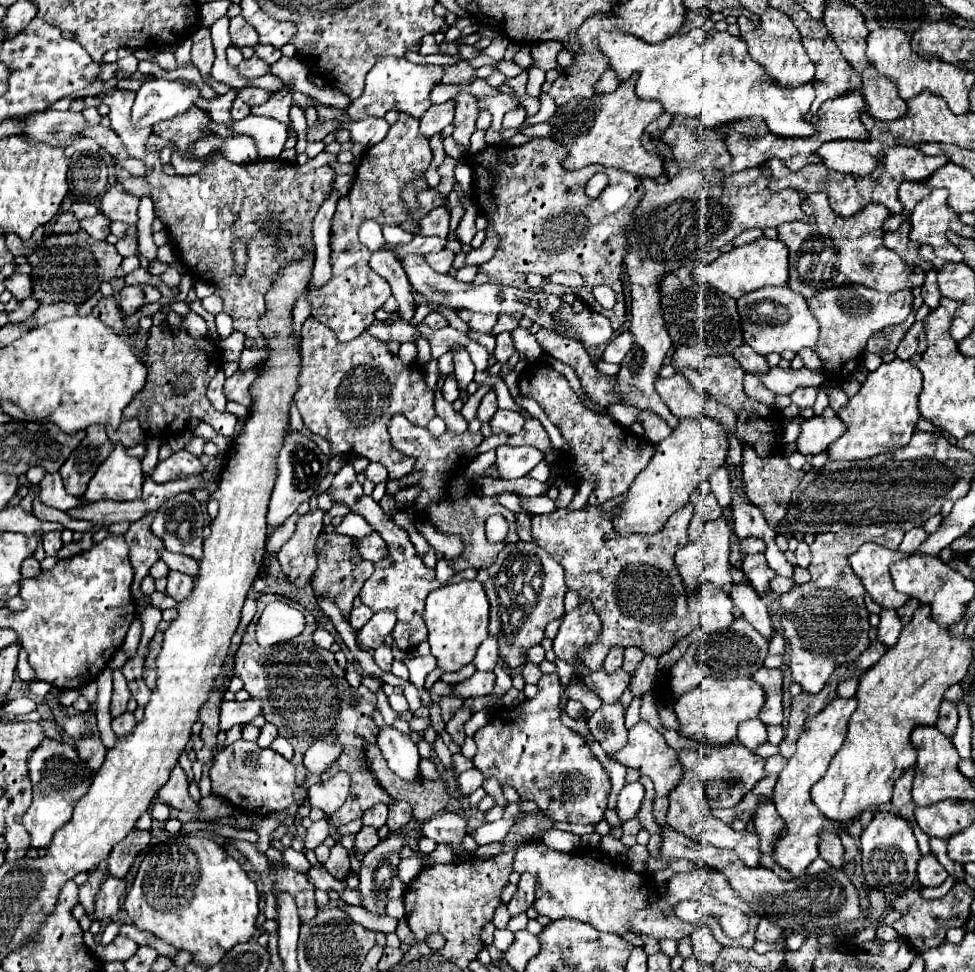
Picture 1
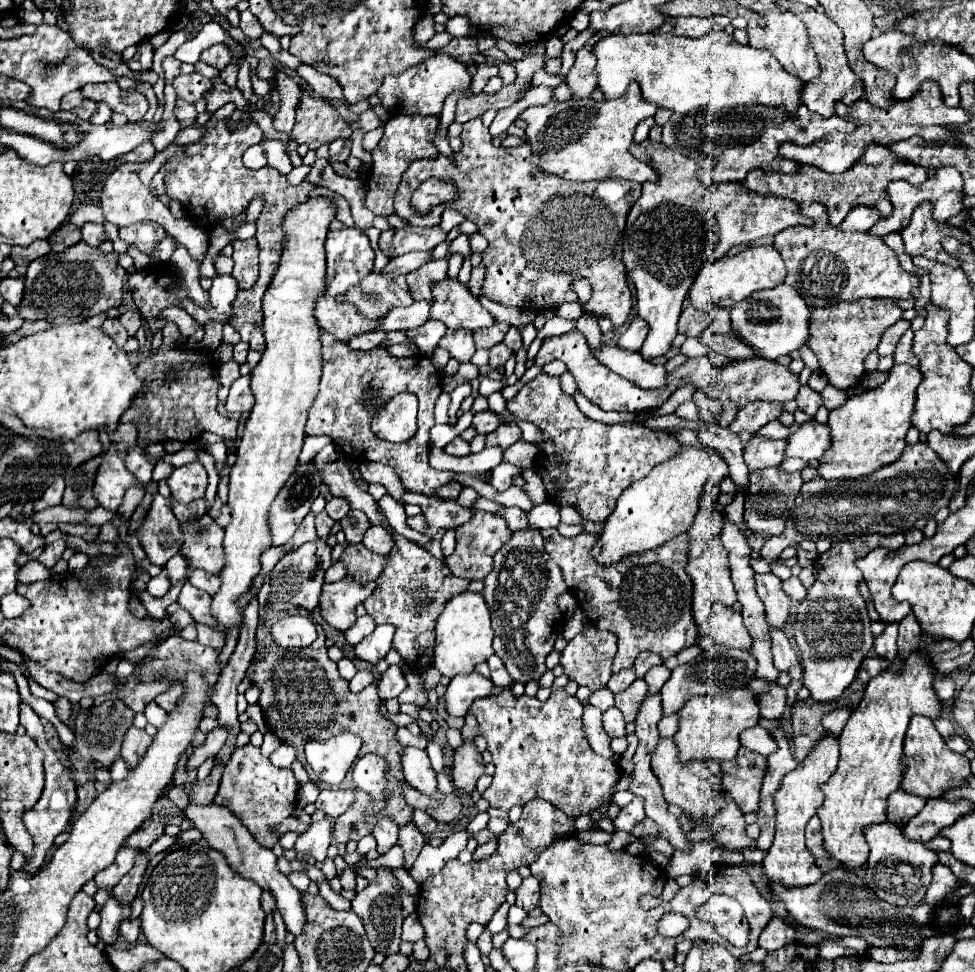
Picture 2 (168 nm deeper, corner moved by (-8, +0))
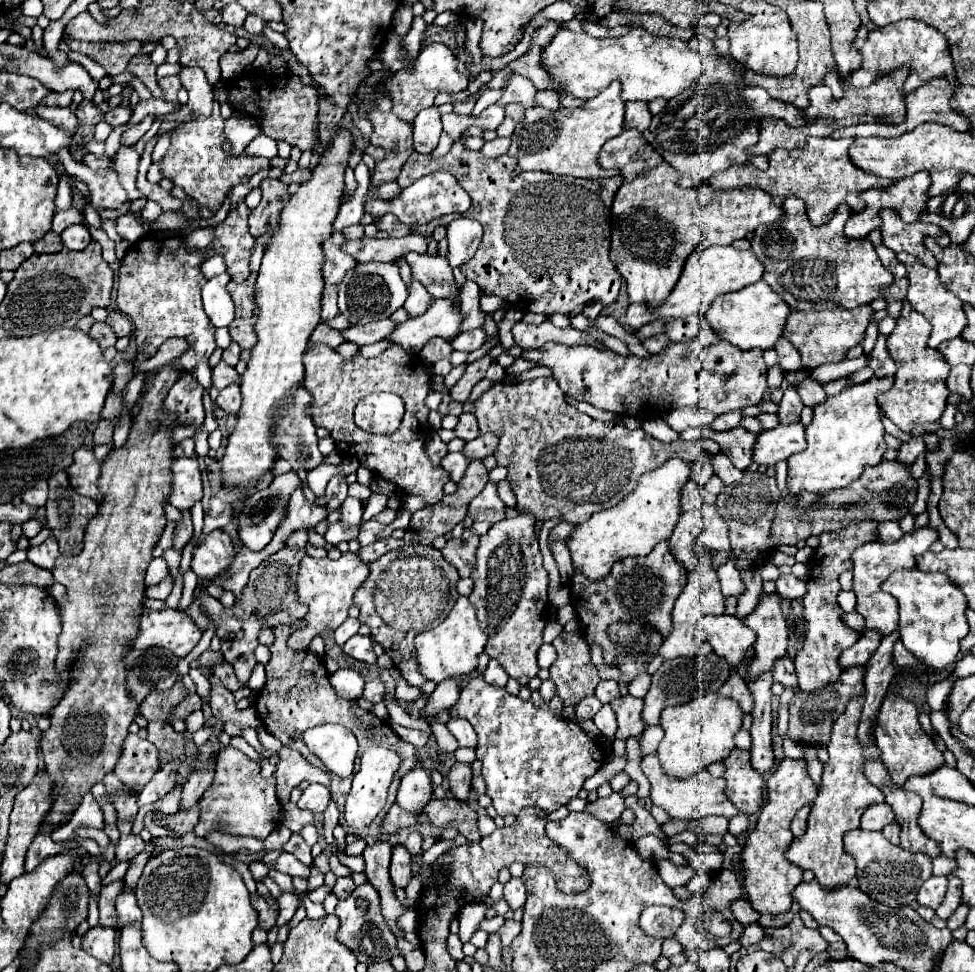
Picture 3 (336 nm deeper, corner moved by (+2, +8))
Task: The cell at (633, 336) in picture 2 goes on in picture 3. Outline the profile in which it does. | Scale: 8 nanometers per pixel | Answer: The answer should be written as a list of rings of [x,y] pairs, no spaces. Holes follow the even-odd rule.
[[[711,246],[701,252],[693,252],[687,258],[681,278],[673,288],[673,292],[669,294],[669,298],[665,300],[665,304],[661,304],[657,312],[649,310],[645,304],[631,304],[625,314],[625,324],[627,328],[637,330],[643,324],[649,324],[651,320],[657,320],[657,318],[685,318],[691,314],[705,314],[717,296],[729,294],[729,292],[741,290],[747,284],[759,282],[763,276],[763,270],[765,270],[763,264],[757,260],[757,256],[753,256],[751,250],[735,250],[733,246]]]

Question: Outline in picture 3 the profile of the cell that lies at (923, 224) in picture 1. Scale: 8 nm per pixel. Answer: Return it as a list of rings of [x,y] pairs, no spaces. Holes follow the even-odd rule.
[[[887,208],[881,210],[879,216],[883,218],[881,232],[883,232],[883,244],[887,248],[891,248],[893,252],[909,252],[917,256],[923,264],[937,268],[935,256],[923,244],[925,234],[919,224],[905,224],[901,216],[897,216],[897,212]]]

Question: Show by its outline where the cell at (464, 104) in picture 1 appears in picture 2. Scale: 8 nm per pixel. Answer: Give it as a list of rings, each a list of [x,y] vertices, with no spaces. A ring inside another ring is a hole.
[[[481,118],[469,120],[463,124],[463,150],[455,154],[453,162],[439,154],[437,158],[427,160],[415,160],[403,174],[399,190],[393,198],[395,202],[395,214],[403,218],[409,226],[437,226],[441,222],[441,212],[445,210],[435,208],[431,216],[415,216],[411,212],[409,200],[411,192],[419,188],[421,182],[427,178],[439,178],[439,180],[451,180],[459,188],[457,202],[451,202],[451,208],[463,214],[467,220],[477,224],[479,232],[489,240],[487,250],[483,252],[483,266],[485,266],[485,284],[483,284],[483,296],[499,302],[503,306],[523,308],[529,312],[543,312],[559,308],[565,302],[579,302],[577,292],[571,288],[573,280],[585,278],[591,282],[591,298],[589,302],[581,304],[583,312],[591,312],[597,316],[611,318],[613,326],[619,328],[625,324],[629,312],[631,312],[631,292],[627,286],[627,272],[625,264],[621,260],[623,254],[623,242],[621,234],[625,228],[625,218],[631,208],[631,204],[641,196],[641,184],[635,184],[631,180],[593,180],[593,182],[569,182],[559,176],[547,176],[539,172],[537,160],[539,154],[531,152],[531,146],[525,142],[519,148],[495,148],[491,144],[491,134],[483,126]]]

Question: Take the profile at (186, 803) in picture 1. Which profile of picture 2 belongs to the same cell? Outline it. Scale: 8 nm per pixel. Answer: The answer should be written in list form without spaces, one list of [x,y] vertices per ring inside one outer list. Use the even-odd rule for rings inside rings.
[[[189,804],[185,810],[185,816],[195,824],[195,828],[203,834],[205,842],[213,848],[219,850],[221,854],[225,854],[227,862],[231,864],[231,868],[235,868],[235,872],[239,872],[241,876],[247,876],[251,880],[255,880],[263,890],[271,892],[277,900],[277,910],[281,912],[285,926],[291,934],[299,934],[303,932],[303,924],[305,924],[305,912],[301,908],[301,892],[297,888],[291,886],[289,878],[285,874],[279,872],[277,868],[277,856],[273,854],[273,850],[259,846],[259,842],[251,836],[251,832],[241,824],[239,818],[235,818],[235,814],[231,814],[225,806],[217,806],[217,804],[209,804],[209,806],[197,806],[197,804]]]

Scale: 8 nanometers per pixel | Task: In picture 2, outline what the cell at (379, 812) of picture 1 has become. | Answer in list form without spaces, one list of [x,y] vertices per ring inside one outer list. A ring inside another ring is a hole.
[[[383,818],[383,820],[379,820],[375,824],[373,836],[377,840],[377,852],[379,854],[389,852],[397,844],[397,832],[399,832],[399,826],[397,824],[391,824],[389,818]]]

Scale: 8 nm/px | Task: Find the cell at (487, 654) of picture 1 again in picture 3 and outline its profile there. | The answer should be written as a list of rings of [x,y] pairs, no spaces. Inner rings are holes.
[[[489,660],[489,664],[487,664],[487,670],[483,672],[483,678],[485,678],[485,682],[489,682],[489,684],[493,684],[493,686],[505,686],[507,684],[507,680],[509,680],[509,676],[507,676],[507,672],[501,668],[501,664],[497,662],[497,660]]]

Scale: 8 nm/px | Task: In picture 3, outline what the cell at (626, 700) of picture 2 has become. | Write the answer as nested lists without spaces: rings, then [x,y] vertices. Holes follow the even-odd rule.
[[[631,694],[617,696],[611,702],[611,708],[615,710],[619,722],[619,730],[615,738],[627,740],[629,736],[641,736],[641,732],[645,730],[645,722],[641,720],[641,710],[643,710],[641,698],[633,698]]]

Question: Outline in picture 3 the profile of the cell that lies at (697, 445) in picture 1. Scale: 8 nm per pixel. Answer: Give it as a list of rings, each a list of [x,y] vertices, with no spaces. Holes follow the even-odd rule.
[[[671,458],[659,468],[641,474],[637,488],[625,496],[617,506],[593,514],[585,524],[575,526],[569,536],[569,550],[573,566],[589,580],[603,580],[611,566],[627,556],[645,556],[661,540],[673,534],[681,516],[681,488],[691,478],[691,464],[681,458]]]

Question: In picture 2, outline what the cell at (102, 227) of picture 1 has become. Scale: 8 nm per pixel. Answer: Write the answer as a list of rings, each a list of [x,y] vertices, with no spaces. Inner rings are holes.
[[[83,224],[81,226],[81,240],[89,246],[99,246],[101,242],[107,240],[105,232],[103,232],[103,224]]]

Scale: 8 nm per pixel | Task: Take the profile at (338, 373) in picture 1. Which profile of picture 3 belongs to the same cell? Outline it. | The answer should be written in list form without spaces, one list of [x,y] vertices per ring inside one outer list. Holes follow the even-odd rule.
[[[313,344],[303,354],[305,364],[305,390],[313,396],[313,402],[307,406],[309,416],[315,426],[327,428],[335,440],[335,448],[341,456],[351,456],[361,462],[367,470],[383,480],[395,482],[405,494],[419,494],[425,502],[437,504],[443,498],[443,484],[449,480],[449,472],[441,466],[433,468],[425,452],[425,430],[429,408],[425,398],[431,390],[431,374],[419,356],[405,352],[401,346],[393,344],[381,356],[363,358],[355,354],[353,358],[343,358],[335,348],[327,344]],[[373,392],[395,392],[405,402],[405,416],[399,430],[393,436],[373,436],[363,432],[353,422],[355,404]]]

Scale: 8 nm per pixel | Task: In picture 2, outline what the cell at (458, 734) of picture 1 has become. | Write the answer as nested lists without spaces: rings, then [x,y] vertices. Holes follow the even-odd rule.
[[[465,742],[459,750],[455,750],[455,762],[453,762],[453,784],[465,792],[471,794],[477,786],[477,780],[485,774],[485,764],[481,754],[471,742]]]

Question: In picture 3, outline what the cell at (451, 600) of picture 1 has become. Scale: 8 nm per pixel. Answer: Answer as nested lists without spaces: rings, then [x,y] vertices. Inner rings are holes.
[[[459,596],[455,606],[451,608],[451,612],[447,614],[447,618],[437,628],[417,634],[417,638],[415,638],[421,674],[427,680],[433,680],[435,684],[439,684],[441,680],[451,678],[451,676],[455,676],[455,678],[465,676],[475,670],[477,656],[483,652],[485,642],[487,642],[487,636],[479,626],[477,610],[473,608],[473,604],[469,602],[467,596]]]

